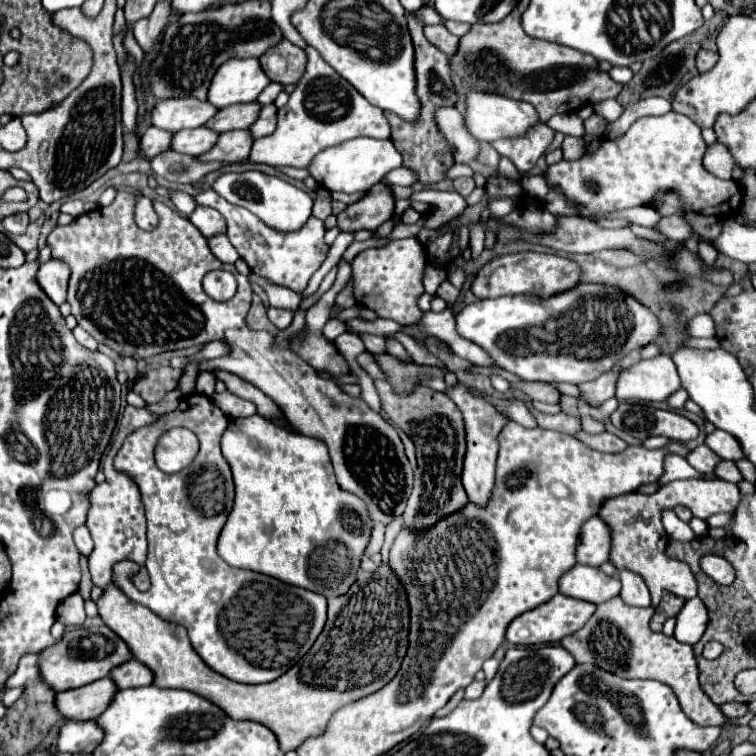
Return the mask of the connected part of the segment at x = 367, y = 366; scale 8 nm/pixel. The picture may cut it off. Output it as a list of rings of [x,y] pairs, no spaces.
[[[364,351],[358,355],[357,362],[374,380],[387,380],[386,374],[381,370],[374,360],[373,355],[368,351]]]

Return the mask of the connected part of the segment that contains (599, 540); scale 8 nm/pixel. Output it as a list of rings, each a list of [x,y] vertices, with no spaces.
[[[600,517],[588,519],[582,527],[580,543],[576,549],[578,563],[600,567],[602,563],[610,561],[610,541],[612,541],[610,527],[602,519]]]

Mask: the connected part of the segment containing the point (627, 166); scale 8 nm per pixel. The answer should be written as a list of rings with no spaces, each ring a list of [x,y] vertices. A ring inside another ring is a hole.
[[[670,111],[662,117],[642,117],[630,125],[630,129],[618,139],[600,137],[598,149],[584,153],[576,161],[560,161],[544,171],[544,179],[550,189],[558,189],[568,203],[578,209],[578,215],[594,218],[612,211],[630,209],[638,205],[650,205],[654,195],[662,189],[674,191],[684,203],[686,213],[714,216],[726,219],[732,211],[738,213],[742,191],[736,181],[724,181],[708,173],[702,165],[706,143],[700,135],[700,127],[686,115]],[[596,181],[598,193],[590,193],[586,183]]]

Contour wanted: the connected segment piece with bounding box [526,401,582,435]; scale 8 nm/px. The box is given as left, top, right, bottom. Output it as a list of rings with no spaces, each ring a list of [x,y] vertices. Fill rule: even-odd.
[[[531,401],[526,402],[526,406],[536,418],[539,427],[544,429],[556,430],[570,435],[574,435],[582,429],[580,419],[566,415],[561,412],[556,415],[543,414],[537,411]]]

